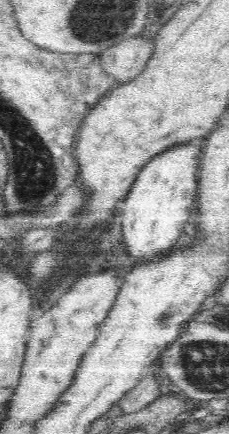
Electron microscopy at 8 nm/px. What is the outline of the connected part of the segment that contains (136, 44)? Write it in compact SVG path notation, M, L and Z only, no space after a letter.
M139 34L105 49L99 54L102 69L121 83L134 79L150 60L154 41L155 38L145 40Z

